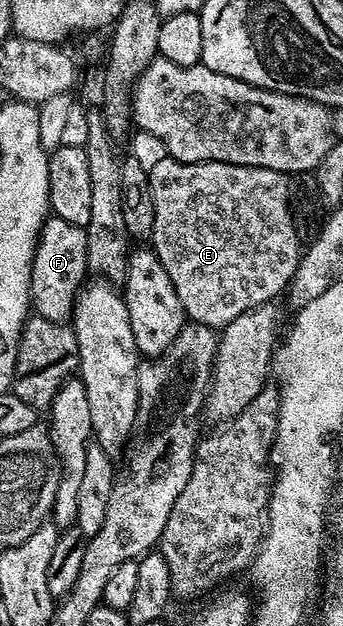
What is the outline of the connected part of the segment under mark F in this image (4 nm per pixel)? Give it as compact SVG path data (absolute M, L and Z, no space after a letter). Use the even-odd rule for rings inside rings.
M47 217L32 260L30 305L33 313L53 322L69 323L74 313L74 302L78 299L78 291L87 281L86 274L88 275L85 229L76 224L68 224L68 220Z

